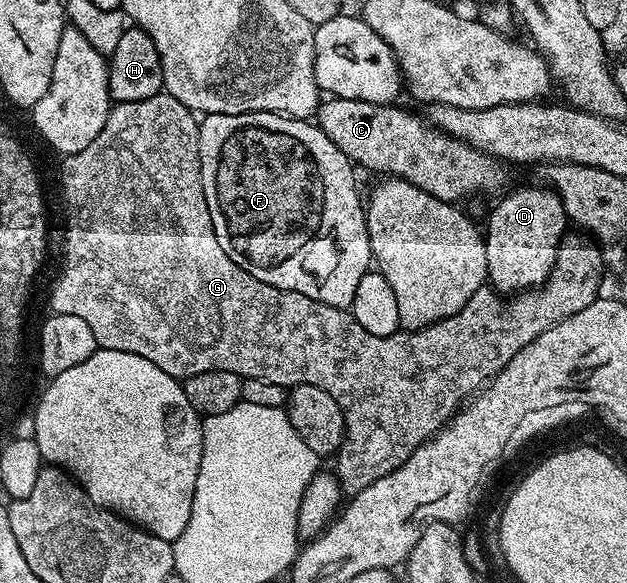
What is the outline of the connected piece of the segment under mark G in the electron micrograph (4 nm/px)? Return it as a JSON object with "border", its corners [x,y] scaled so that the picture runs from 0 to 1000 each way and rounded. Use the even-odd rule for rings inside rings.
{"border":[[[262,156],[249,160],[246,166],[220,173],[188,173],[175,185],[171,211],[164,211],[164,225],[158,225],[158,232],[152,232],[152,238],[145,238],[145,245],[139,245],[139,252],[132,252],[132,259],[112,262],[99,274],[104,276],[97,283],[97,338],[104,343],[104,443],[97,448],[97,470],[93,472],[91,484],[85,489],[85,504],[78,509],[80,532],[100,540],[126,540],[129,547],[137,549],[159,597],[214,605],[247,623],[247,630],[266,636],[266,643],[284,650],[293,650],[324,636],[354,633],[368,636],[388,650],[394,647],[426,650],[432,657],[445,657],[456,664],[469,660],[515,664],[515,671],[522,671],[522,678],[528,678],[528,684],[534,684],[534,691],[541,691],[550,720],[550,753],[534,784],[537,789],[534,811],[552,847],[569,846],[598,822],[622,811],[625,804],[635,804],[652,786],[654,777],[662,775],[676,756],[683,756],[699,736],[705,734],[703,707],[719,700],[727,688],[740,690],[769,655],[785,648],[789,636],[799,631],[801,614],[793,614],[799,599],[805,609],[823,605],[831,593],[845,592],[853,580],[866,575],[866,568],[885,561],[898,547],[930,533],[930,527],[954,515],[952,494],[959,489],[959,434],[949,422],[938,420],[936,415],[925,413],[923,408],[912,407],[912,403],[903,403],[895,408],[895,419],[888,422],[888,448],[882,453],[874,479],[861,484],[860,492],[844,492],[813,508],[818,511],[813,513],[812,523],[797,509],[801,504],[791,494],[769,492],[764,499],[758,499],[758,506],[751,506],[751,513],[745,513],[742,525],[722,544],[652,569],[635,568],[624,575],[592,575],[592,568],[573,561],[573,554],[557,530],[528,527],[522,520],[490,513],[490,506],[432,492],[432,485],[419,485],[413,479],[407,479],[407,472],[396,468],[386,455],[375,451],[375,444],[368,444],[368,437],[362,437],[362,431],[356,431],[349,410],[343,410],[337,362],[330,362],[330,334],[324,334],[321,274],[314,264],[317,259],[316,220],[317,208],[309,189],[285,177],[285,170],[279,170]]]}

